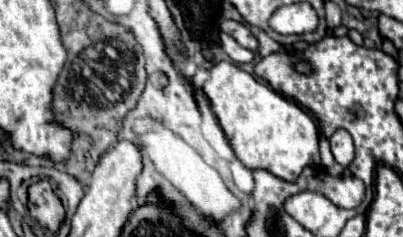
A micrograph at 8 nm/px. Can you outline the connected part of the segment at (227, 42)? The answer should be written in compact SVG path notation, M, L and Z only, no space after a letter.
M216 28L218 30L218 36L220 36L220 46L222 46L222 50L236 62L236 64L244 64L244 62L254 62L254 58L256 58L256 54L254 52L250 52L250 50L246 50L246 48L242 48L230 34L226 34L224 30L220 30L220 28Z

